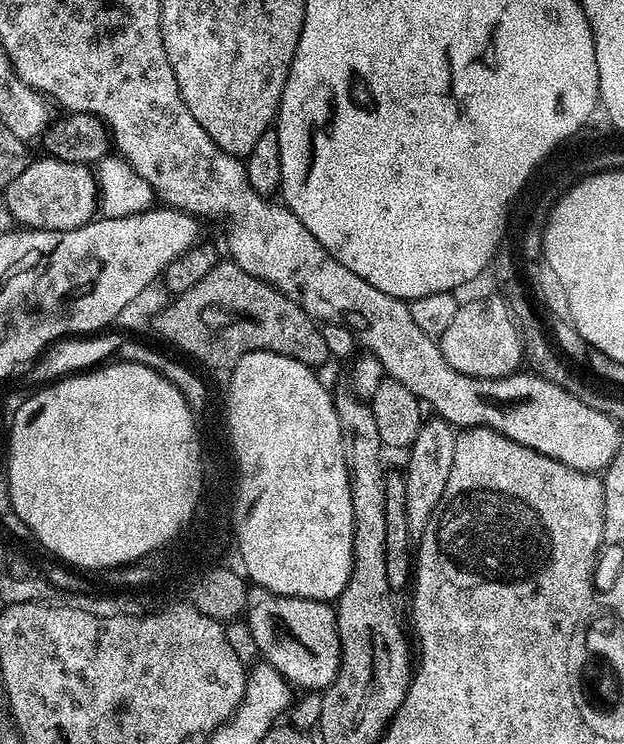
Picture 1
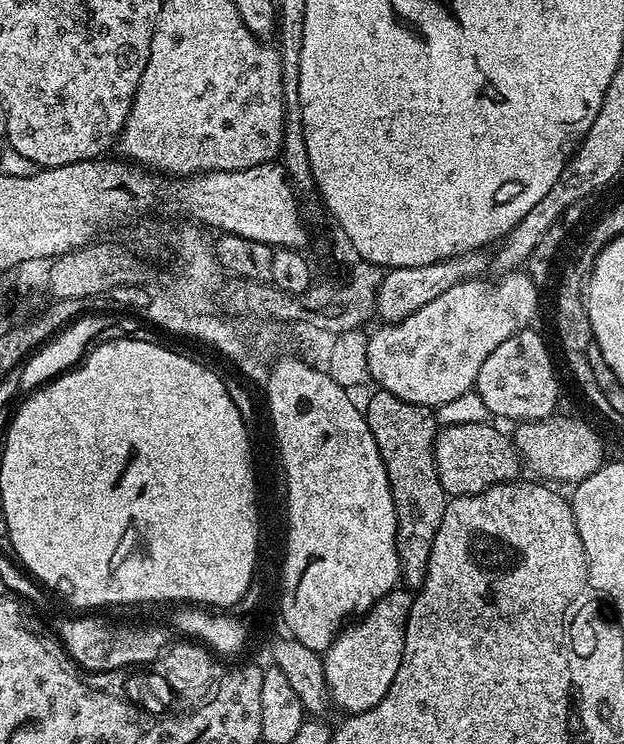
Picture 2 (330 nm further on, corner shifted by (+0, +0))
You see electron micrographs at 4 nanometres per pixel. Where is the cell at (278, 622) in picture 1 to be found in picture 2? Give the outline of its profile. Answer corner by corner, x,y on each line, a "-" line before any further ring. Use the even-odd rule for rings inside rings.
371,610
361,615
355,622
341,628
327,652
323,653
324,677
329,701
335,707
337,704
344,714
365,712
378,706
378,702
386,698
386,690
390,690
390,682
394,682
394,674
398,674
398,662
388,660
394,656
394,652
396,650
390,650
388,636
386,636
384,652
380,652
378,656
378,612

